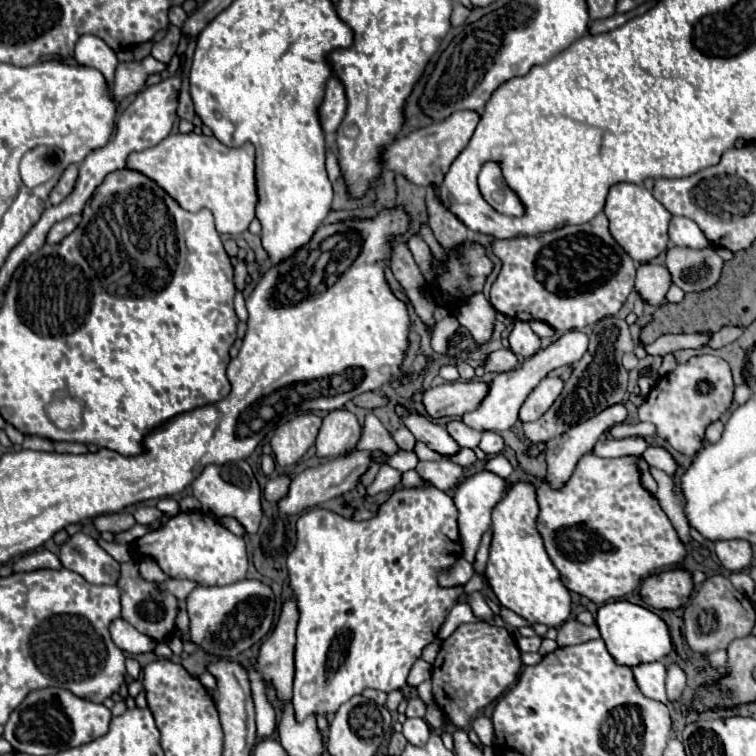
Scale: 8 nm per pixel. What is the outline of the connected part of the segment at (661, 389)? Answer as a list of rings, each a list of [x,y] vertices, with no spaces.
[[[698,354],[698,356],[692,356],[686,364],[678,364],[670,374],[662,376],[654,384],[650,394],[644,398],[644,404],[638,408],[638,414],[640,414],[640,420],[656,424],[658,436],[667,441],[674,449],[686,456],[694,456],[702,448],[706,428],[712,422],[716,422],[730,408],[732,402],[734,402],[734,380],[732,380],[728,362],[718,356],[712,356],[712,354]]]

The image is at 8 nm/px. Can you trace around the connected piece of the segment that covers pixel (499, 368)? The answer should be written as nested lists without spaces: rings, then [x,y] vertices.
[[[502,348],[502,350],[490,352],[490,354],[486,356],[486,362],[476,368],[476,374],[478,374],[478,376],[484,376],[484,374],[488,374],[488,372],[500,374],[500,372],[508,372],[510,368],[516,368],[516,366],[518,366],[516,356],[514,356],[510,350]]]

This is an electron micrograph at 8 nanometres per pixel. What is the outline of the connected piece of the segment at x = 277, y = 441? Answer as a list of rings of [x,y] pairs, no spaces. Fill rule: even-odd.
[[[310,412],[310,414],[300,414],[288,420],[286,424],[278,426],[270,442],[278,464],[280,466],[296,464],[306,454],[306,450],[314,444],[320,424],[322,418]]]

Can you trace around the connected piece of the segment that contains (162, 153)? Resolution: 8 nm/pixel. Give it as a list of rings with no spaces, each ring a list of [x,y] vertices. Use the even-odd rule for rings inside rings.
[[[170,134],[160,144],[132,152],[128,168],[150,176],[188,212],[208,208],[214,214],[220,234],[242,234],[254,220],[256,210],[256,178],[254,178],[254,146],[246,142],[240,148],[228,148],[214,136],[206,134]]]

